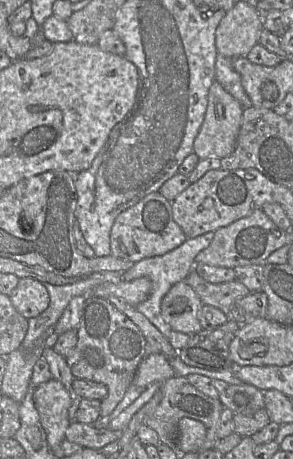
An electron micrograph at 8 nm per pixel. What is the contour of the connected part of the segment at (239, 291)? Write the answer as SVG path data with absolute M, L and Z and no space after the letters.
M194 270L189 273L185 280L203 304L220 309L228 318L234 302L251 293L250 290L238 280L214 284L203 279Z

